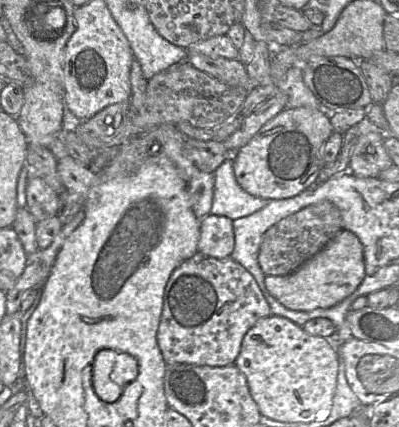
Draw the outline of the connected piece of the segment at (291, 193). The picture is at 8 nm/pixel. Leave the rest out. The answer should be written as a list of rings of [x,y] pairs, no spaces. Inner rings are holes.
[[[306,107],[284,109],[233,154],[237,183],[252,196],[268,200],[294,197],[319,182],[324,163],[321,148],[333,133],[330,118]]]

